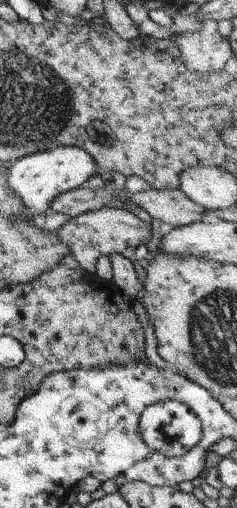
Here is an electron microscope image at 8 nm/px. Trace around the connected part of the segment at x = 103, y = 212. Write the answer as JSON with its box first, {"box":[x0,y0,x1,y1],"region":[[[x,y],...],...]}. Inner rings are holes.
{"box":[56,207,150,274],"region":[[[100,207],[89,210],[70,220],[56,230],[58,238],[69,248],[79,268],[86,273],[94,274],[94,264],[99,256],[120,253],[127,259],[134,259],[134,250],[138,242],[150,239],[150,222],[143,221],[135,212],[114,207]]]}

